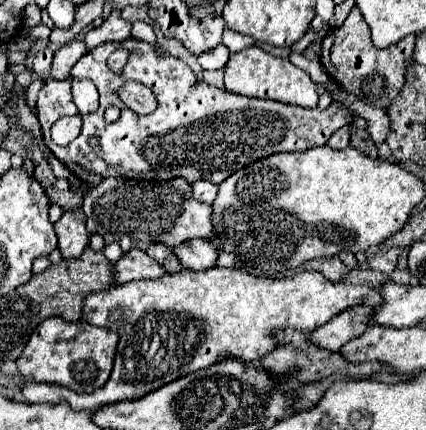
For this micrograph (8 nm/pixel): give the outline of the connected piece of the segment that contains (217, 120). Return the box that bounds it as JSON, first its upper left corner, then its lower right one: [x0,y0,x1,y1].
[37,38,355,186]

